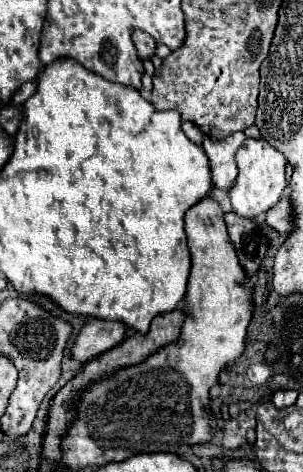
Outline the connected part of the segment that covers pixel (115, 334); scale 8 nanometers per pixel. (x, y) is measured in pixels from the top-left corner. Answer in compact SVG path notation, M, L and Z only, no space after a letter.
M89 319L87 325L77 335L75 345L71 347L71 355L79 363L91 361L93 357L119 345L125 339L125 333L127 333L127 325L121 321Z

